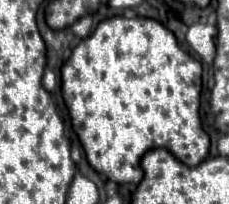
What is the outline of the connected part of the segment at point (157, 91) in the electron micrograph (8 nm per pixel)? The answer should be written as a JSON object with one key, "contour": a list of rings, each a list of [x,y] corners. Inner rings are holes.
{"contour":[[[113,16],[83,38],[71,58],[61,68],[63,100],[69,108],[73,130],[77,132],[89,164],[117,184],[139,184],[143,180],[141,158],[153,148],[167,148],[187,166],[201,164],[209,154],[209,134],[201,126],[201,64],[183,52],[175,34],[149,18]]]}

